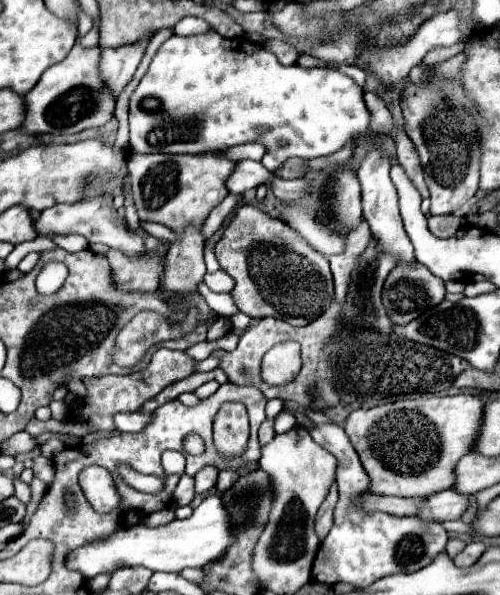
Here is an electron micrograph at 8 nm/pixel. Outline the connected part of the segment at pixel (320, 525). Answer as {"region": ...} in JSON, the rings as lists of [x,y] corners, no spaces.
{"region":[[[333,484],[329,488],[329,494],[325,498],[325,502],[321,504],[319,512],[317,512],[317,520],[315,520],[315,530],[317,530],[317,536],[323,540],[327,536],[327,532],[331,530],[333,526],[333,510],[335,510],[335,504],[337,504],[337,484]]]}

